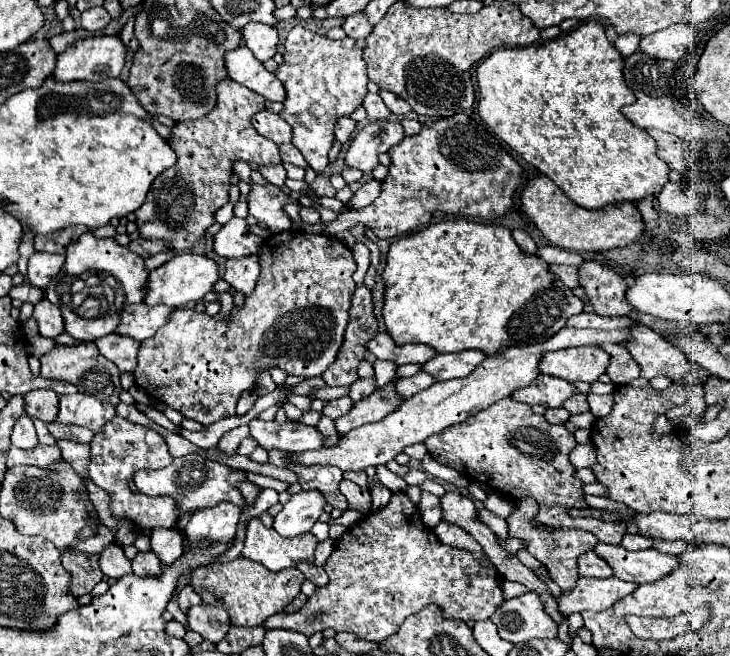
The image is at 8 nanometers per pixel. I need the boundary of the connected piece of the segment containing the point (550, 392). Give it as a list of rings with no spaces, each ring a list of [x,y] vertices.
[[[543,374],[541,378],[537,378],[537,382],[531,382],[529,386],[515,390],[513,398],[519,402],[527,402],[531,406],[543,404],[545,408],[561,408],[563,402],[577,392],[579,390],[571,382]]]

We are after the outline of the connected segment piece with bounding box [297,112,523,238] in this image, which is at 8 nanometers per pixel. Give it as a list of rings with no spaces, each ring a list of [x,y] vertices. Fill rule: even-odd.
[[[459,112],[449,118],[441,118],[437,122],[427,120],[419,134],[405,136],[397,146],[393,146],[393,150],[389,150],[389,154],[391,154],[389,174],[383,180],[383,190],[373,204],[369,204],[367,208],[361,208],[361,210],[345,212],[329,224],[311,226],[307,222],[301,222],[297,228],[307,234],[333,234],[335,236],[335,234],[345,232],[347,228],[355,226],[357,222],[361,222],[367,228],[373,228],[377,238],[393,238],[403,232],[413,232],[415,228],[429,224],[435,210],[441,210],[441,212],[453,214],[453,216],[475,216],[475,218],[481,216],[485,220],[495,220],[513,206],[513,196],[523,178],[523,168],[505,150],[505,146],[497,140],[497,136],[493,136],[483,122],[475,122],[465,112]]]

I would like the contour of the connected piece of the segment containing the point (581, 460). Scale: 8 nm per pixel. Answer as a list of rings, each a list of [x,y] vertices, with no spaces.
[[[579,444],[569,458],[573,460],[573,466],[577,466],[577,468],[591,468],[591,466],[597,464],[597,458],[595,456],[597,454],[595,454],[595,448],[593,446],[581,446]]]

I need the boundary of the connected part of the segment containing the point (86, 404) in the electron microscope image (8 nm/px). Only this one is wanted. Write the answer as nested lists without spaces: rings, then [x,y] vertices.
[[[65,394],[59,396],[59,416],[57,420],[63,424],[77,424],[99,432],[105,422],[115,416],[115,410],[107,402],[99,402],[87,394]]]

